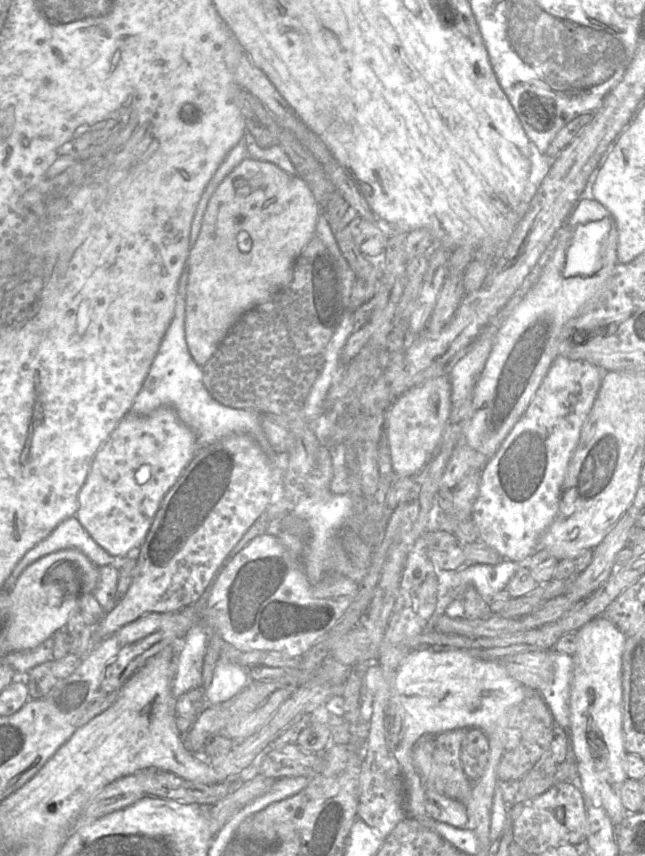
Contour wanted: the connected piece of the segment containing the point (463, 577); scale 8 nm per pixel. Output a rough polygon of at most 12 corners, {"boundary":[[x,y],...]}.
{"boundary":[[473,563],[455,570],[436,569],[438,610],[473,586],[489,603],[505,590],[519,565]]}

